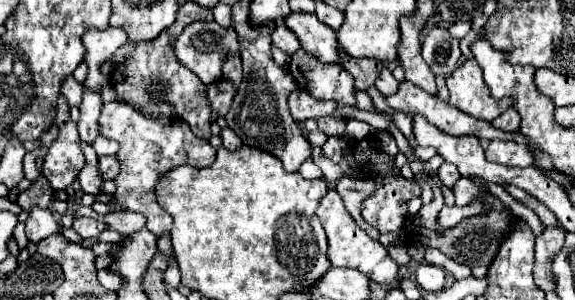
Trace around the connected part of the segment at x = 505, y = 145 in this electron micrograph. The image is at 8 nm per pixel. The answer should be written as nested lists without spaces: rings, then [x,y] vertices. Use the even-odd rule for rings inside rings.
[[[491,140],[485,156],[489,162],[497,162],[503,166],[533,166],[533,152],[525,144],[517,144],[513,140]]]

